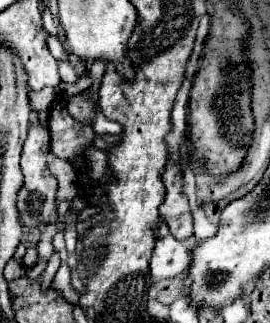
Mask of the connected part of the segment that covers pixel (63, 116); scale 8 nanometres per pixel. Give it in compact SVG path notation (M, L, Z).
M55 99L55 105L49 113L49 133L51 133L51 151L61 157L61 159L71 159L75 153L83 153L83 149L89 145L89 143L95 143L99 149L107 149L111 143L115 143L119 137L113 137L113 135L105 135L101 139L95 137L93 129L87 127L87 125L81 125L77 123L65 109L65 101L63 99Z

